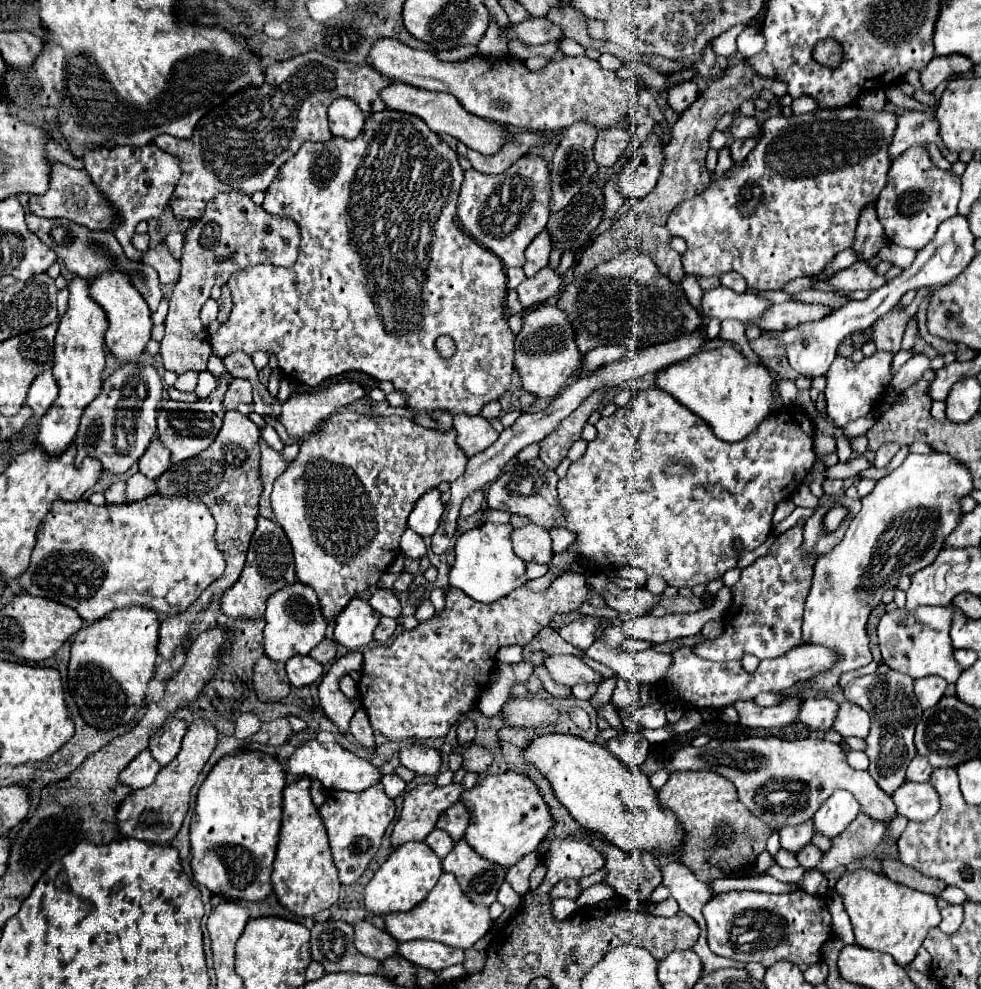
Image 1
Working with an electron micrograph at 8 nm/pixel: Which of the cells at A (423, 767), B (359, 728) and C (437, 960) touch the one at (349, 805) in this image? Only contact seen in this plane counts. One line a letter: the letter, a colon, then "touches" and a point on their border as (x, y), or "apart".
A: apart
B: apart
C: apart

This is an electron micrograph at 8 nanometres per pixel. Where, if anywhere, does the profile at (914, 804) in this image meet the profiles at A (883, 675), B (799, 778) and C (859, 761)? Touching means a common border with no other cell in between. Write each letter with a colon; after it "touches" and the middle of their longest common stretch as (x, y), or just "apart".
A: touches (898, 788)
B: touches (895, 805)
C: apart

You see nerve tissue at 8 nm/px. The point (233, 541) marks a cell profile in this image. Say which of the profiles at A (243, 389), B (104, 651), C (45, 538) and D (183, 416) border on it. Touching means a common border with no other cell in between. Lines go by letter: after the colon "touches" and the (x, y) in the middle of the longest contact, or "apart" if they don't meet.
A: touches (232, 407)
B: touches (157, 638)
C: touches (215, 541)
D: touches (207, 446)

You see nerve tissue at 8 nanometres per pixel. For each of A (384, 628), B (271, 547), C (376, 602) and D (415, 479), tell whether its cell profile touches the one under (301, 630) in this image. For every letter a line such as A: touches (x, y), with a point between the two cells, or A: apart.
A: apart
B: touches (273, 594)
C: apart
D: touches (317, 599)

